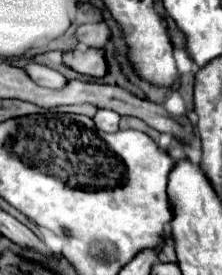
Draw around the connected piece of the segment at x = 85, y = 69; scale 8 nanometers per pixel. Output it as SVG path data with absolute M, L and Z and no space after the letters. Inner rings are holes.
M74 49L64 53L64 63L68 67L72 67L78 73L84 75L92 75L92 77L104 77L108 73L108 65L106 65L106 57L104 57L104 49Z

